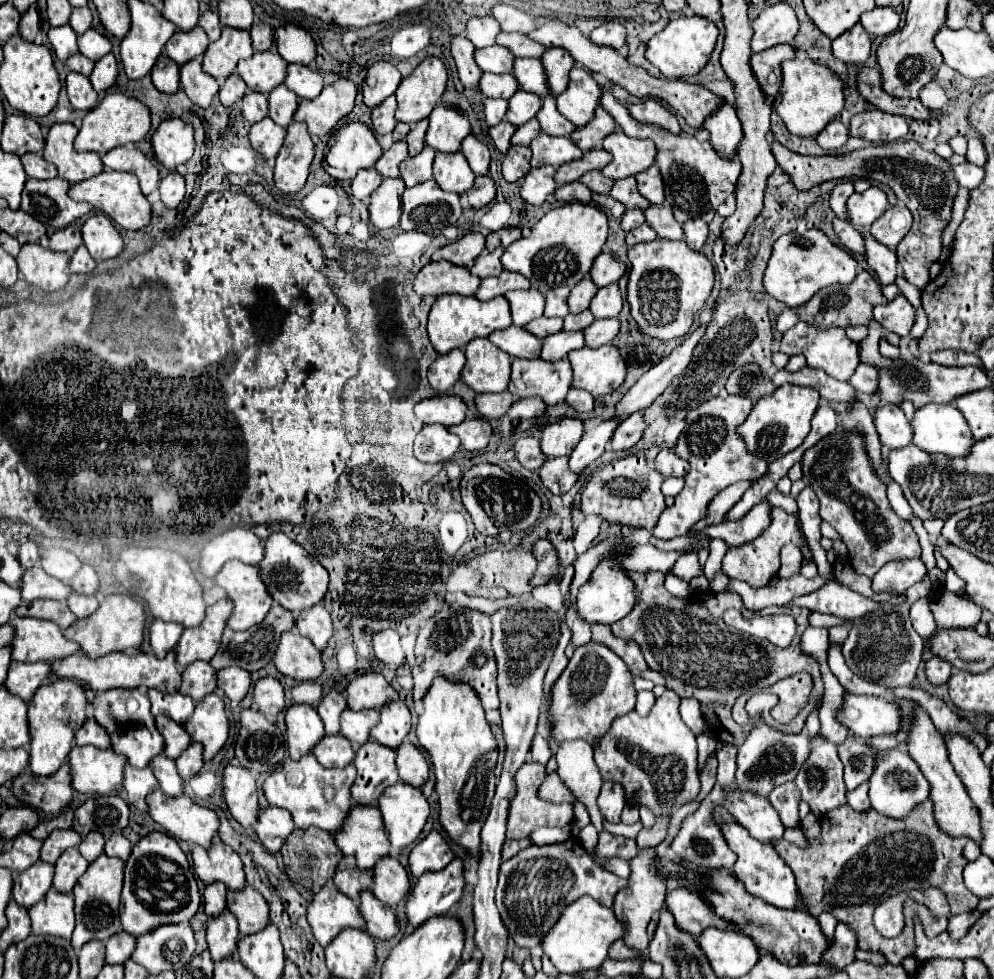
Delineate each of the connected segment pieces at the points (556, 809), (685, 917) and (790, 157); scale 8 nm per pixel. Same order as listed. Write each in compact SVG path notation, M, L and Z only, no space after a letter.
M525 762L515 776L517 784L517 796L513 796L513 804L509 808L509 820L507 820L507 838L527 838L533 828L541 826L571 826L575 820L575 812L571 804L549 804L537 796L537 788L541 786L541 780L545 780L545 766L535 762Z
M675 888L669 894L665 906L673 912L677 926L693 936L701 934L705 928L739 930L733 922L721 920L721 916L717 916L713 912L711 904L707 904L707 900L703 896L691 892L691 890L685 890L685 888Z
M771 140L773 156L779 164L779 168L789 174L793 186L797 190L809 190L811 186L819 186L827 180L837 178L867 178L877 180L881 184L891 186L895 196L911 210L915 222L909 230L909 234L899 242L897 246L897 260L903 270L903 276L915 284L917 288L925 288L929 284L929 268L935 264L941 256L941 234L947 228L953 212L953 196L957 196L957 180L953 176L951 164L937 156L935 152L923 150L921 144L915 140L907 142L893 142L883 146L867 146L855 152L847 154L835 154L835 156L801 156L791 150L787 150L777 140Z

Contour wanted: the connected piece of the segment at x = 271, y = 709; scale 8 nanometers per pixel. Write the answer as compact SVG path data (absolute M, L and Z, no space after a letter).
M275 678L257 680L253 688L253 698L255 698L255 704L259 704L259 710L269 718L275 718L287 708L283 686Z

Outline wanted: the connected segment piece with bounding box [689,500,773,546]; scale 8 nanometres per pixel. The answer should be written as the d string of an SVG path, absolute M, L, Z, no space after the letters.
M763 500L741 520L729 520L729 522L723 522L717 526L708 526L707 530L691 531L689 534L691 536L707 535L713 536L713 538L723 538L729 546L745 544L745 542L755 540L771 524L771 510L773 510L773 506L767 500Z

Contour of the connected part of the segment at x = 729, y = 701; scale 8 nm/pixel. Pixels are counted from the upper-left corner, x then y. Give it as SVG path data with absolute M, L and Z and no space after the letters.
M631 572L629 574L639 594L643 598L635 604L631 614L613 624L613 634L619 638L631 638L641 644L645 660L651 670L661 670L665 676L665 688L677 692L681 698L697 698L703 708L703 716L707 728L721 742L741 746L749 728L735 724L731 718L731 708L737 696L747 690L759 690L775 684L781 678L793 676L797 672L809 672L813 676L813 692L809 696L809 704L799 712L795 722L795 732L799 732L805 716L813 712L823 698L823 680L817 658L801 650L801 634L809 626L809 610L791 606L787 614L797 620L797 636L787 648L773 646L763 638L755 638L751 634L739 634L731 626L723 622L723 612L729 608L737 608L745 618L753 616L753 612L745 610L737 594L731 592L709 592L709 594L693 594L685 600L675 598L663 586L663 572Z

